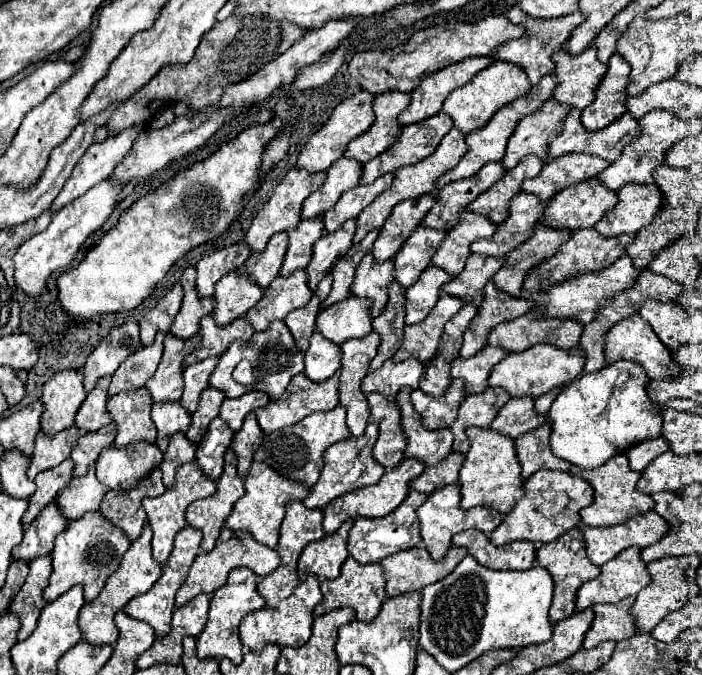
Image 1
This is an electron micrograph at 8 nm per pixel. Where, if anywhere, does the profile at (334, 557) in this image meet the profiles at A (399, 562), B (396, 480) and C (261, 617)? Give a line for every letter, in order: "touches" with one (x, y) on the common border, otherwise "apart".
A: apart
B: touches (341, 527)
C: touches (311, 574)

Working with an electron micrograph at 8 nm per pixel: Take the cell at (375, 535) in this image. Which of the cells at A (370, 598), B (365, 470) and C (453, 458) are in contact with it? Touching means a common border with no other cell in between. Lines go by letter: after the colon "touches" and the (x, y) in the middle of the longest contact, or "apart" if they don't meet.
A: touches (362, 563)
B: apart
C: touches (418, 491)

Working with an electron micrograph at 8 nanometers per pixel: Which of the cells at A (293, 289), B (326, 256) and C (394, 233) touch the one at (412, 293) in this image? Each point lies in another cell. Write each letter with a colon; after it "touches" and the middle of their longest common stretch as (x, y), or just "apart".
A: apart
B: apart
C: apart

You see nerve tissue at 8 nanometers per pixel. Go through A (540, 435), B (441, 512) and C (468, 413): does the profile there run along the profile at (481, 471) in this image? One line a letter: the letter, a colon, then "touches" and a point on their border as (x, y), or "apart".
A: touches (517, 458)
B: touches (460, 499)
C: touches (467, 436)

